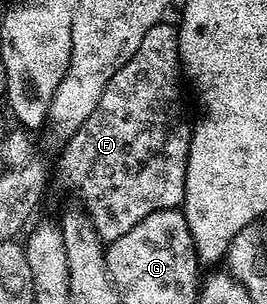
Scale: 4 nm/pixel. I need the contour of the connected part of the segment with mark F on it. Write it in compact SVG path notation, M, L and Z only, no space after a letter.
M162 20L154 28L150 28L150 32L146 32L146 36L142 36L142 44L138 44L138 52L134 52L131 60L122 68L118 68L118 72L114 72L110 84L106 84L106 92L102 92L102 100L98 100L98 108L94 108L94 112L90 112L90 117L86 120L86 124L82 124L82 128L78 128L78 132L74 132L71 140L64 143L62 147L64 155L60 158L60 166L64 169L65 176L72 178L73 188L80 193L80 198L84 201L81 202L83 209L87 210L91 216L98 236L106 244L118 240L118 236L126 236L126 232L130 232L130 228L134 228L134 224L146 220L146 216L150 216L154 211L175 210L184 201L186 164L188 163L188 153L190 152L192 126L190 122L184 119L184 102L180 99L180 78L182 82L180 35L173 23L171 26L168 20Z

